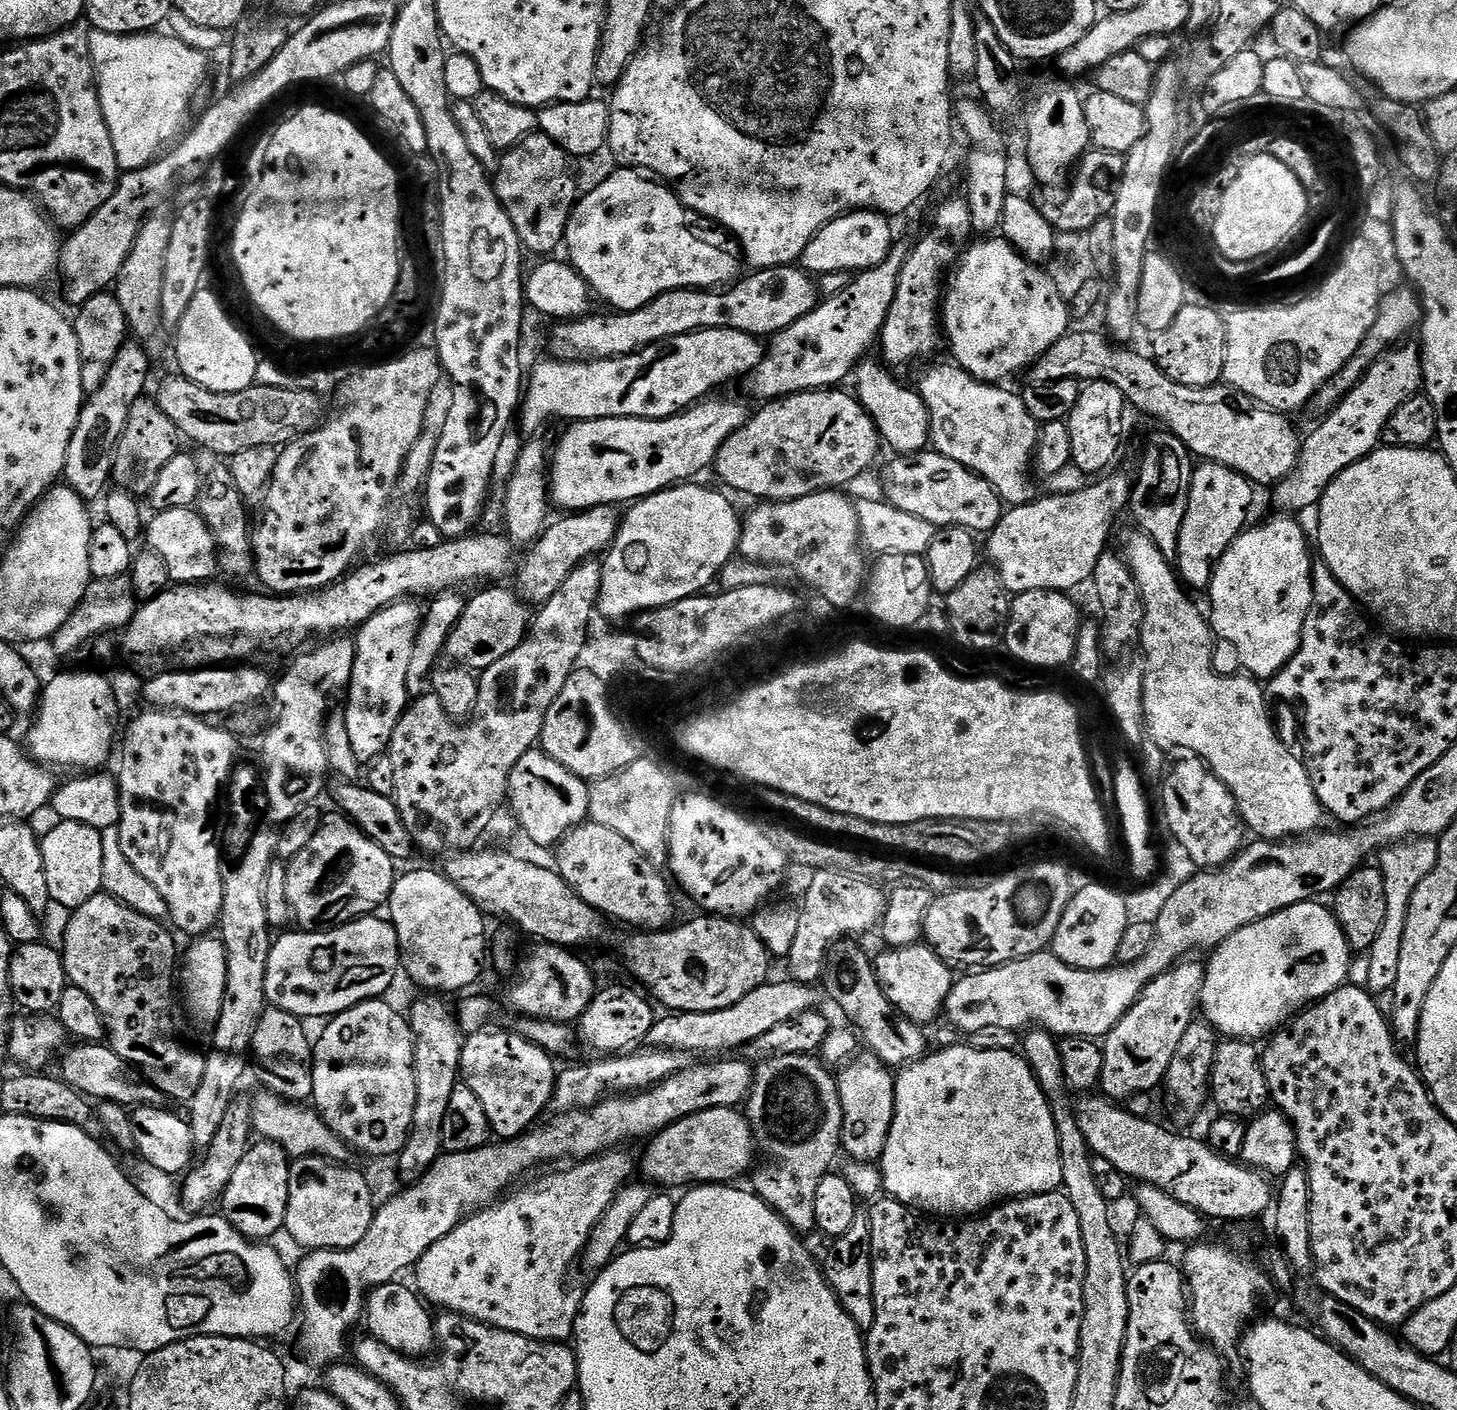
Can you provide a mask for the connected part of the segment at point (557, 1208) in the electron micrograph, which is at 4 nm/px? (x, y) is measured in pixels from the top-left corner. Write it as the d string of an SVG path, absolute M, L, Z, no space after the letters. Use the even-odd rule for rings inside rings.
M628 1150L604 1152L559 1170L545 1171L540 1174L545 1176L537 1175L532 1178L537 1180L529 1179L513 1187L495 1204L467 1216L446 1238L434 1242L422 1254L414 1269L415 1291L429 1305L437 1304L437 1309L469 1316L492 1328L522 1334L531 1340L571 1341L580 1316L581 1297L568 1292L568 1271L578 1264L594 1226L606 1214L610 1202L633 1179L634 1160L632 1164L631 1154L624 1151Z

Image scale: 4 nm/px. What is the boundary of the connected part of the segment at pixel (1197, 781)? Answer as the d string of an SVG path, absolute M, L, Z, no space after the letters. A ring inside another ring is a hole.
M1184 758L1181 764L1172 768L1168 777L1165 775L1164 789L1160 792L1160 800L1164 803L1164 820L1168 823L1171 839L1182 842L1200 870L1219 870L1229 864L1240 849L1245 847L1246 825L1240 817L1240 807L1234 794L1217 778L1211 768L1199 758Z

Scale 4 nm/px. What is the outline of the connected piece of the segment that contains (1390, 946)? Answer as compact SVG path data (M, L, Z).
M1409 838L1401 843L1388 845L1379 853L1379 856L1378 867L1386 886L1386 922L1382 922L1382 930L1378 934L1378 939L1366 954L1366 960L1368 960L1366 987L1377 998L1383 997L1383 992L1391 993L1394 982L1398 982L1398 962L1402 959L1402 936L1403 931L1406 930L1406 910L1410 910L1410 898L1413 896L1414 890L1418 890L1422 878L1426 878L1426 874L1430 874L1430 870L1434 870L1440 857L1440 846L1432 838Z

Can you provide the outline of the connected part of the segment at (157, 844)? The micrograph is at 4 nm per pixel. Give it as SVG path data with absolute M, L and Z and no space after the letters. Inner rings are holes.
M144 710L148 712L140 712L128 724L128 737L124 740L124 761L120 764L120 772L118 771L118 783L120 785L120 841L122 842L122 854L126 854L126 862L130 862L130 866L134 866L134 870L138 870L138 874L142 874L142 878L146 878L146 882L150 882L150 886L154 886L154 890L158 890L158 894L162 894L162 898L168 907L167 919L173 920L182 931L188 935L188 938L200 938L217 927L222 914L222 906L224 905L224 869L220 862L220 833L212 824L214 818L222 815L220 803L222 805L226 800L226 789L229 787L229 781L232 779L232 773L237 767L236 764L236 740L227 727L211 728L207 719L199 716L190 716L186 712L170 712L167 710Z

